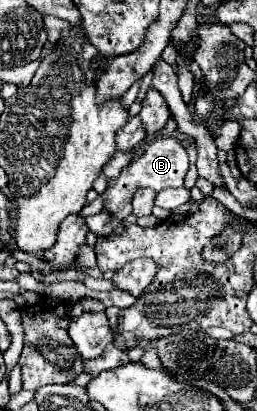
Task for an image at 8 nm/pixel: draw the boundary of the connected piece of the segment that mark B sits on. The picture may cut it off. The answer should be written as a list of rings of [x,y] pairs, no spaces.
[[[157,138],[155,142],[147,144],[143,154],[135,158],[131,164],[127,164],[117,178],[109,180],[109,186],[103,192],[103,206],[111,216],[123,222],[133,210],[131,198],[139,188],[151,188],[155,192],[161,192],[165,188],[179,188],[183,186],[187,170],[189,170],[189,158],[185,148],[175,138]]]

